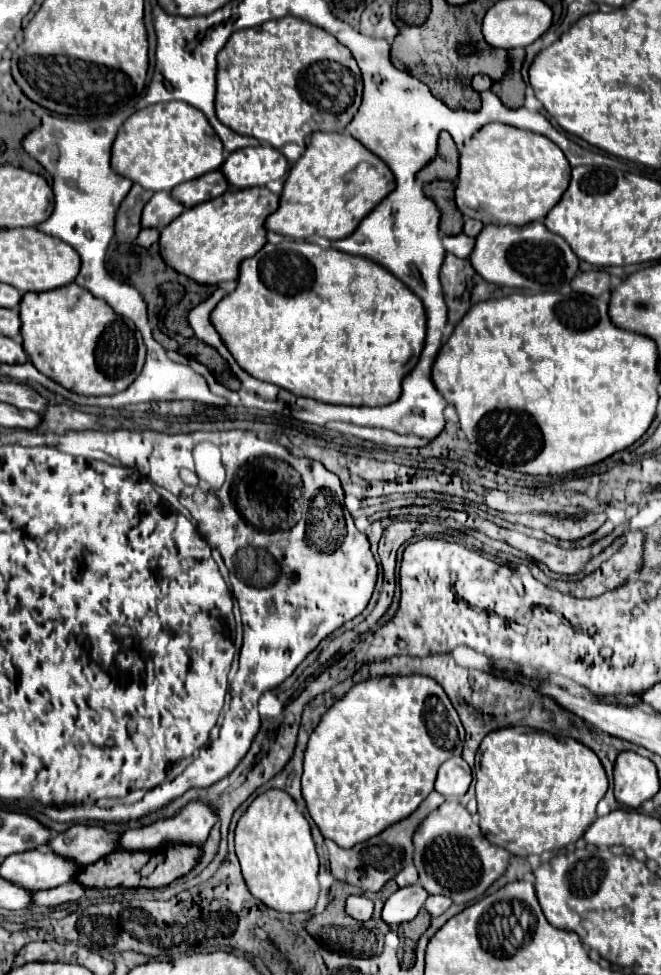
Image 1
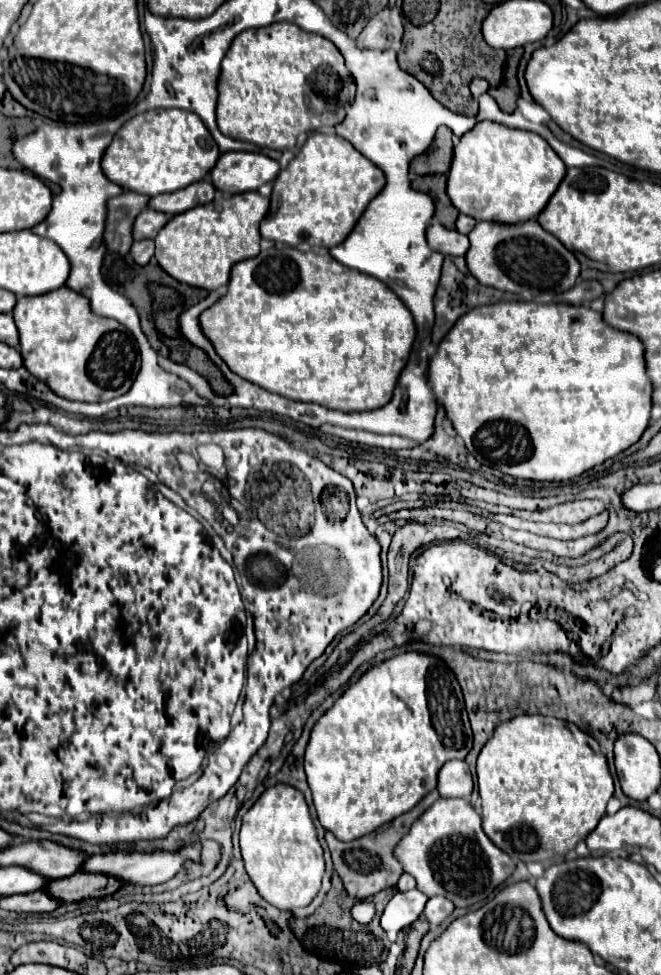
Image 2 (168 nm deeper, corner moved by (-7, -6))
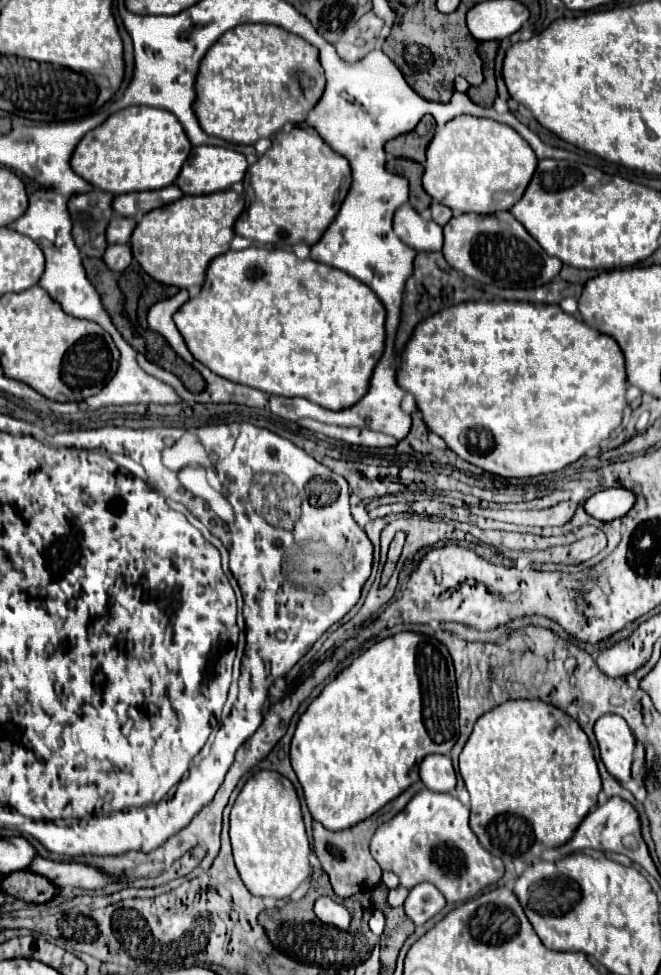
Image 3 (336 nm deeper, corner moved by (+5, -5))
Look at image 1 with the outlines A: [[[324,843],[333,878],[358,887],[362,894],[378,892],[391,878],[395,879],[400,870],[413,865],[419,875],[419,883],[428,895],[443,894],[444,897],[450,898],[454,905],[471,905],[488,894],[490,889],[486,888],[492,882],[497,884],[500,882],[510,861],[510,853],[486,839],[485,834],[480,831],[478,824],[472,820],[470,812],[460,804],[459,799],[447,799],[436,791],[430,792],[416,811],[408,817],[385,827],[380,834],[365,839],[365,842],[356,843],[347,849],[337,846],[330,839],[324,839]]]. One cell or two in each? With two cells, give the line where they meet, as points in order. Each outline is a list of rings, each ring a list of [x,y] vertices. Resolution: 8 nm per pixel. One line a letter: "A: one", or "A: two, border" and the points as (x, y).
A: two, border (446, 798), (424, 817), (413, 831), (411, 835), (413, 864)

